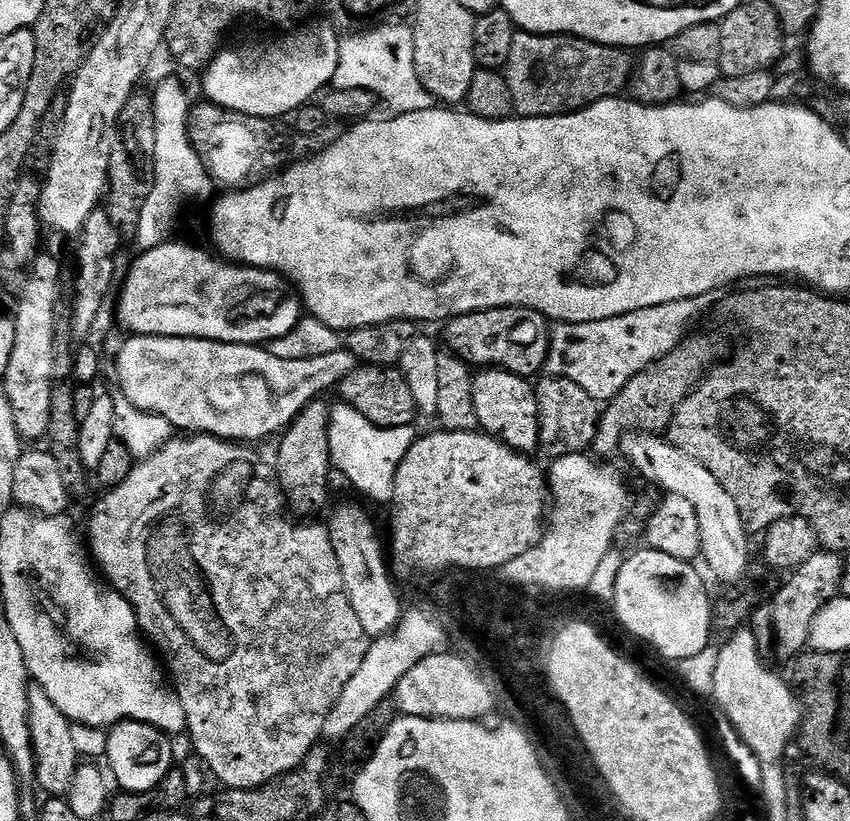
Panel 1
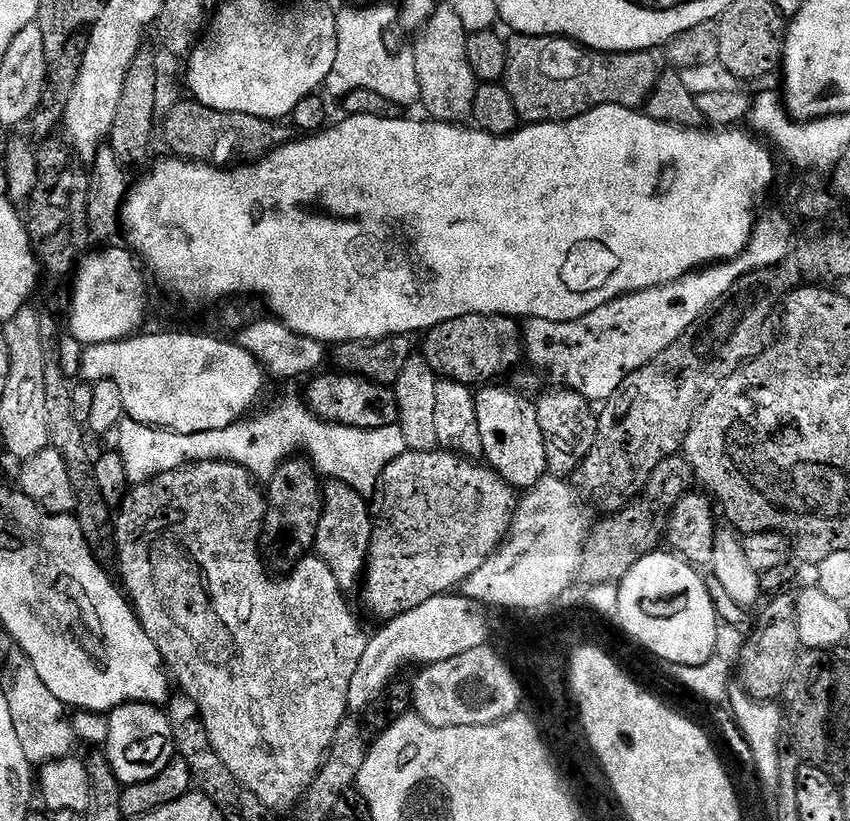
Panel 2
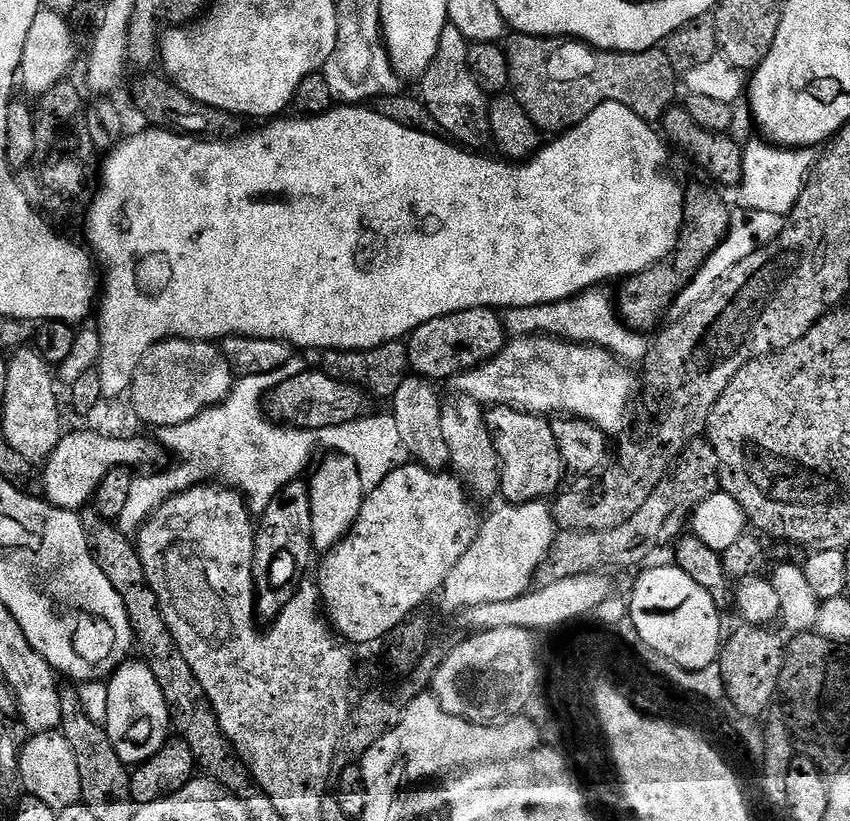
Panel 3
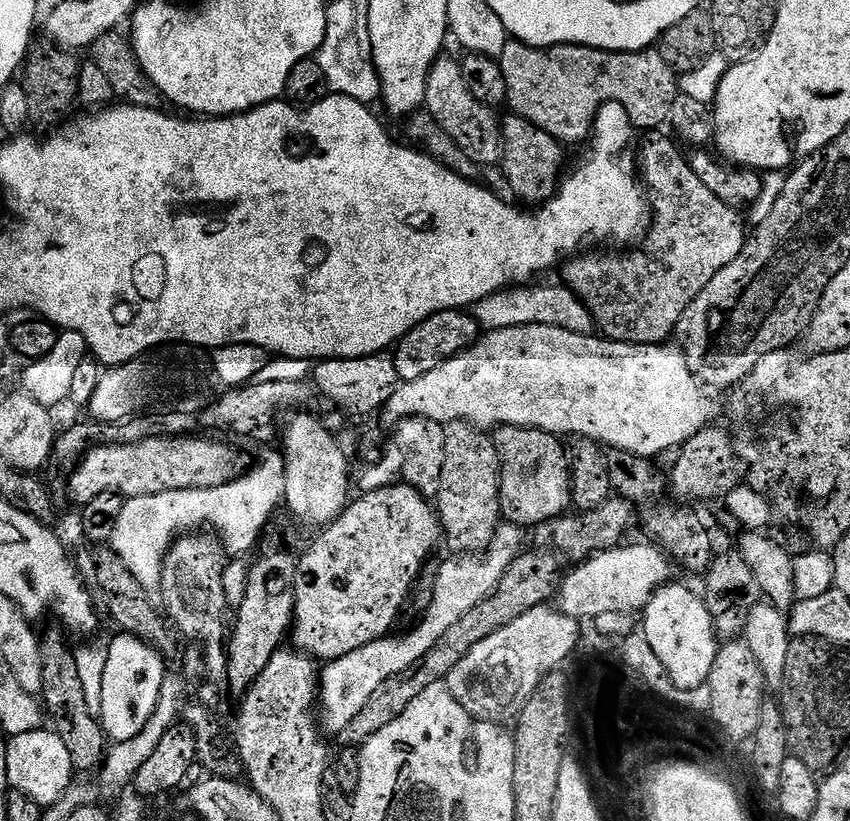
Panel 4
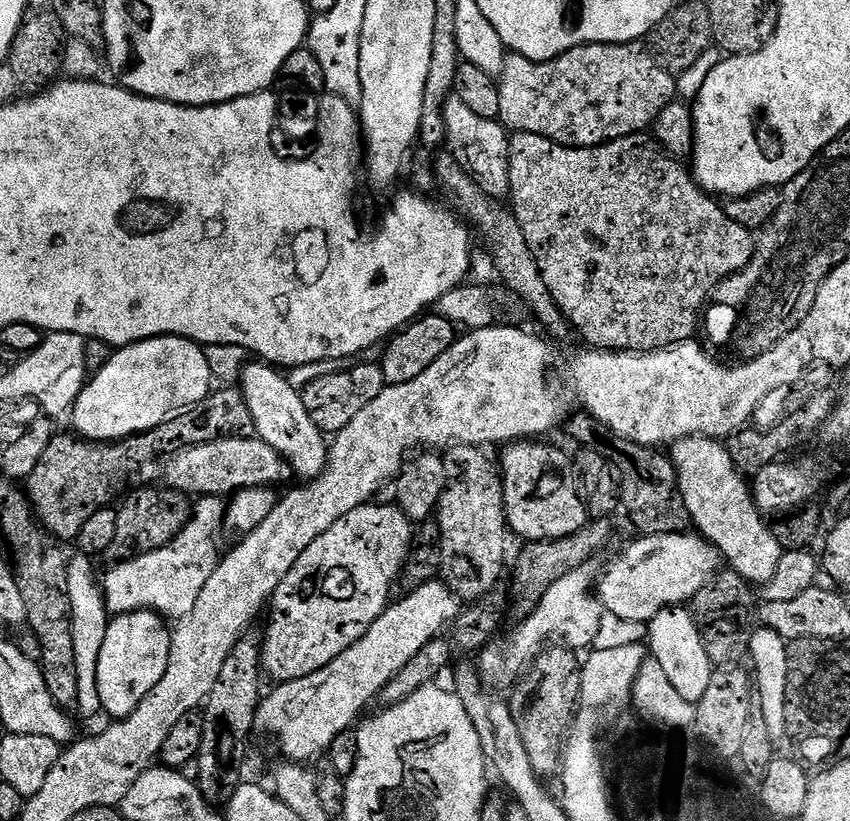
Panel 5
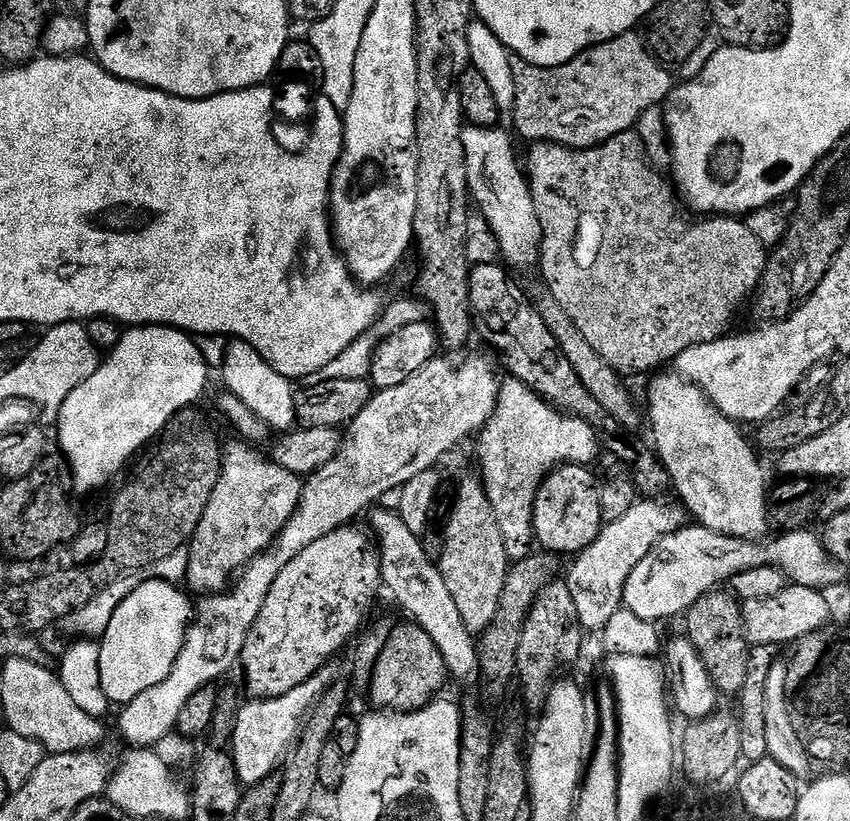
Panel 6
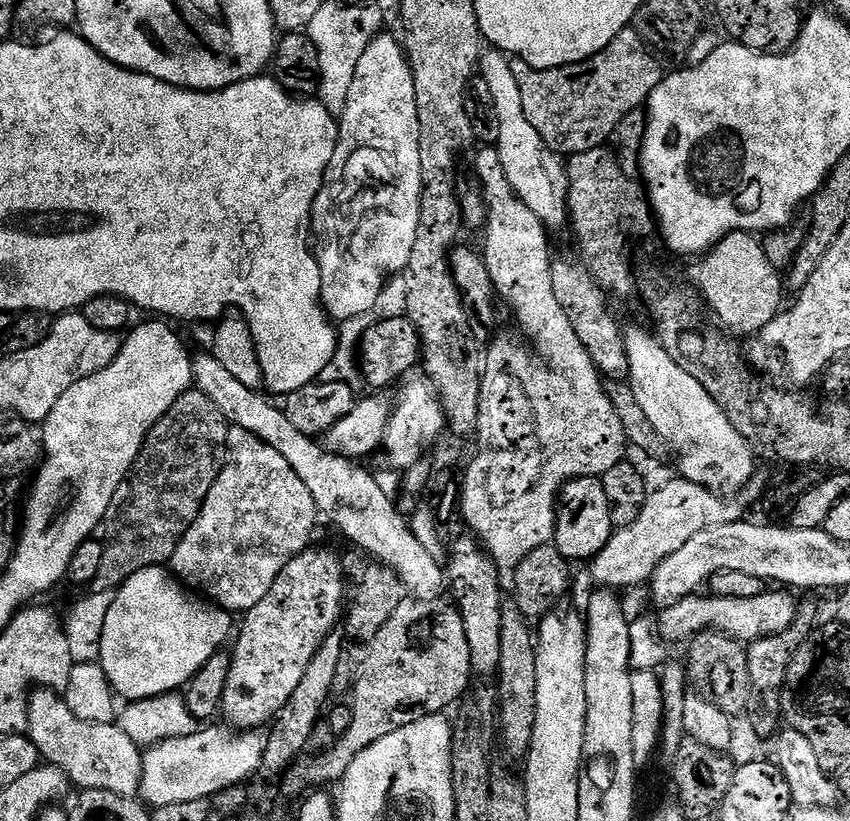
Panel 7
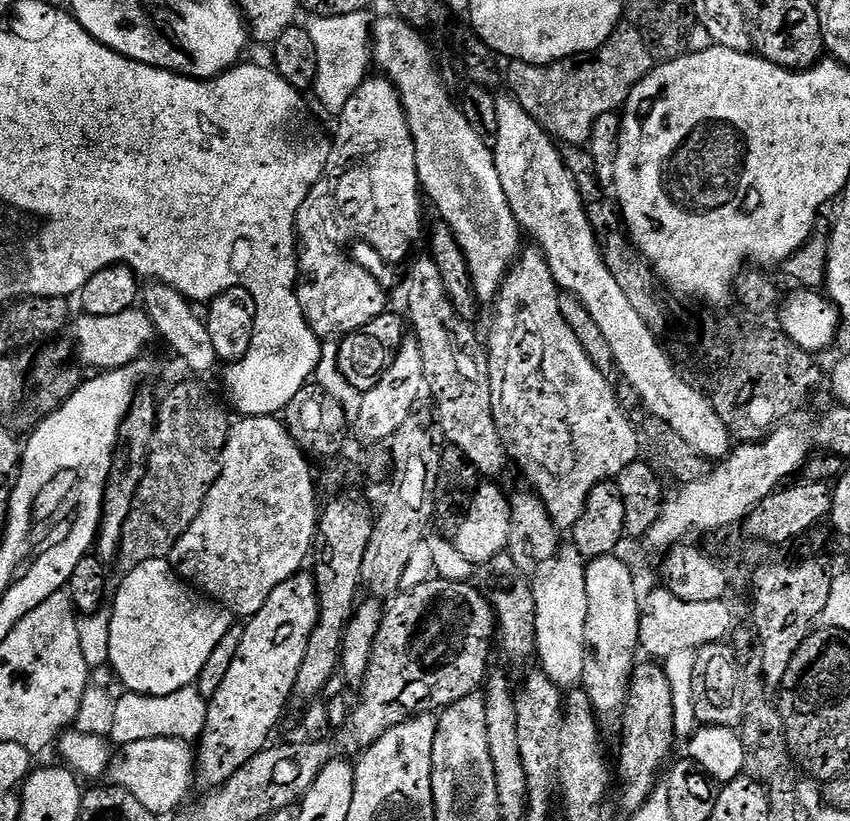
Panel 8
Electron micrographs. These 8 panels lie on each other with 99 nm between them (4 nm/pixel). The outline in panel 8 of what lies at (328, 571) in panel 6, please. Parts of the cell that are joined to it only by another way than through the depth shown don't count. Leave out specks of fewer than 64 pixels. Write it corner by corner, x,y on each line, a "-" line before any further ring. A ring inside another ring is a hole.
297,574
282,586
278,586
268,595
264,608
258,610
247,621
242,634
242,646
238,646
238,654
234,654
234,663
230,666
222,686
218,686
218,694
207,701
204,714
204,726
200,729
198,747
195,749
196,774
194,784
197,789
215,790
225,784
250,758
269,747
272,731
280,724
284,711
288,708
288,700
293,699
292,691
298,678
298,669
302,666
302,658
306,654
306,642
310,642
310,634
318,622
318,598
316,597
316,581
311,575

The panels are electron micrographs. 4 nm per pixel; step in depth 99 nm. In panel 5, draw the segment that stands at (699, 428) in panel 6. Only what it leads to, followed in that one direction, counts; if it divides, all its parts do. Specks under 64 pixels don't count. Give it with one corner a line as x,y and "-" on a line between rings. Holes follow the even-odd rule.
686,436
671,445
670,459
678,474
680,493
692,515
695,531
719,550
727,567
733,572
742,574
742,578
746,578
749,584
763,586
767,580
774,578
778,570
778,562
784,556
785,549
780,547
778,538
774,538
769,521
756,507
753,489
745,474
740,472
732,461
731,451
720,444
723,443
719,439
710,436

